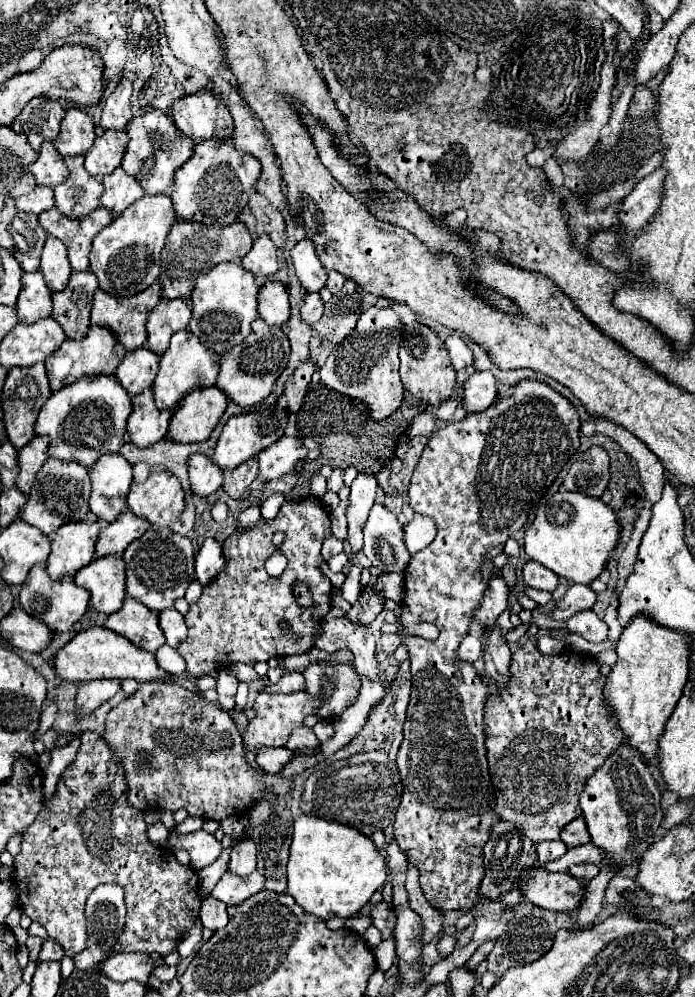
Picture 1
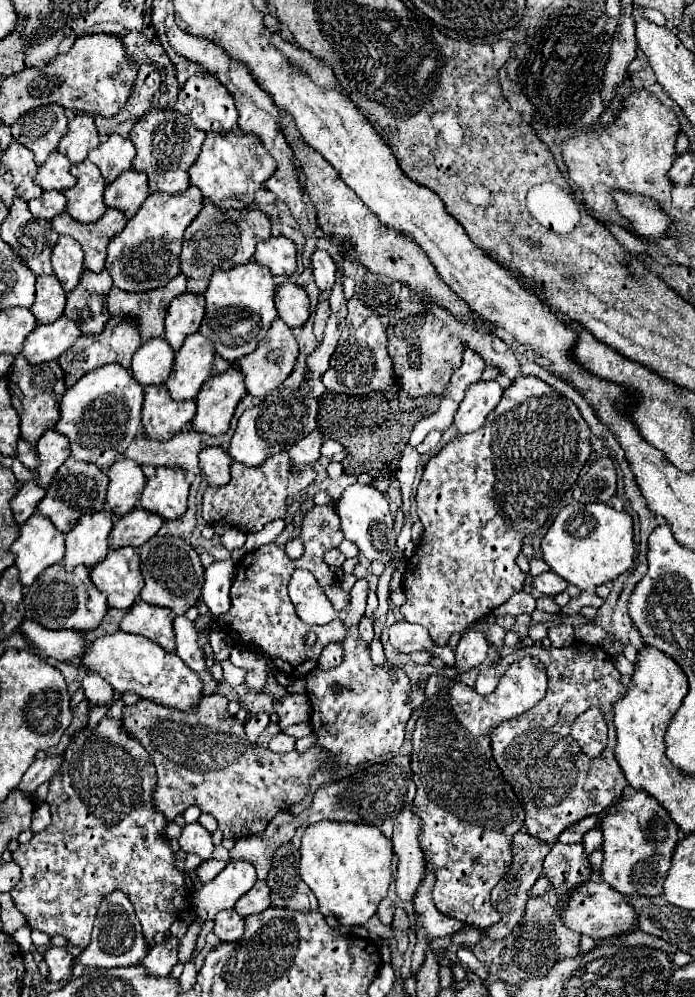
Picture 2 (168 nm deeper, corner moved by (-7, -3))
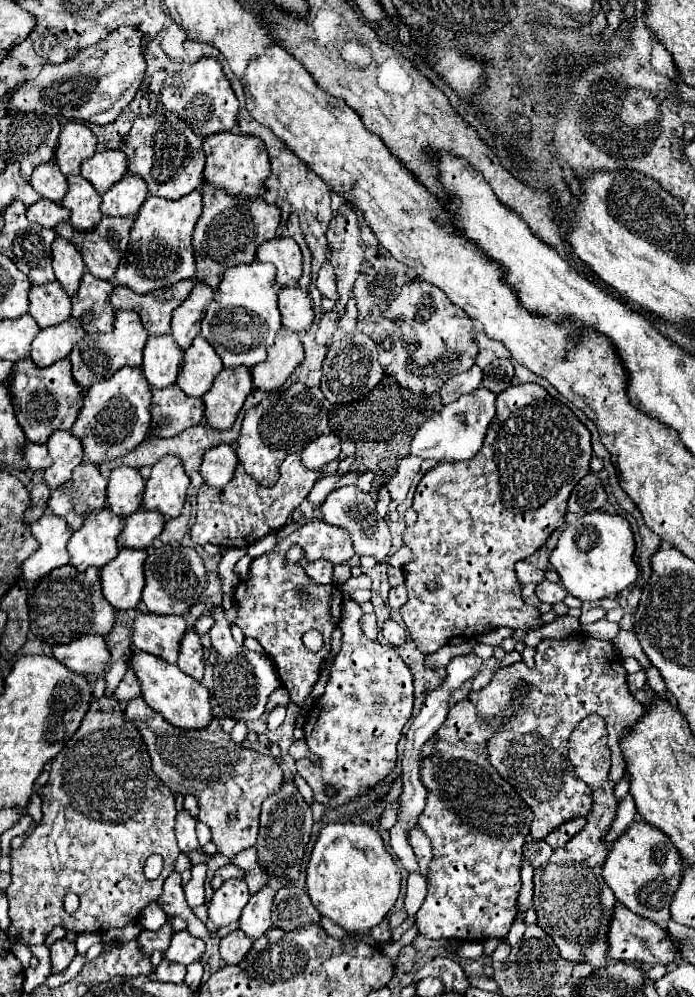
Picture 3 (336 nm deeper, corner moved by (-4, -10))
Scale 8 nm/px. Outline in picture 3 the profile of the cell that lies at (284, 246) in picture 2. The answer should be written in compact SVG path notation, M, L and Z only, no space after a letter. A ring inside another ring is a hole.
M277 237L265 241L257 249L257 261L273 263L277 269L277 283L281 287L295 285L301 277L301 249L289 237Z

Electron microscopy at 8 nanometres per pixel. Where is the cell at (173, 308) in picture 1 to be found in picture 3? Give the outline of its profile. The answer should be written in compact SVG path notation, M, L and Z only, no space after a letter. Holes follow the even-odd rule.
M197 283L191 295L173 311L171 335L175 343L185 351L191 347L191 341L201 331L201 321L213 299L213 289L205 283Z

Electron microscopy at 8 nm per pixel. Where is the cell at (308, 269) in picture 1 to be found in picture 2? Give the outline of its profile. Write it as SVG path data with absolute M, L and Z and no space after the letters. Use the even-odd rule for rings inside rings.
M316 250L312 254L312 268L314 268L314 278L320 290L332 290L334 286L334 276L336 276L336 264L332 256L326 250Z

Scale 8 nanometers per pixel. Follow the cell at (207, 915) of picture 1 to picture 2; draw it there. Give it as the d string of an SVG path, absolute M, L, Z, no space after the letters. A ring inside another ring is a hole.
M226 910L216 914L216 926L214 934L222 942L234 942L244 934L244 920L236 914L236 910Z

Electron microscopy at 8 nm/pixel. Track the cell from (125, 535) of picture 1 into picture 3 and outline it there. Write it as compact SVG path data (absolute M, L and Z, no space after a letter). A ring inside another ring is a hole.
M139 509L137 513L125 517L125 527L117 537L119 547L129 547L129 549L147 549L151 547L153 539L159 537L163 531L165 519L163 515L155 511L145 511Z

